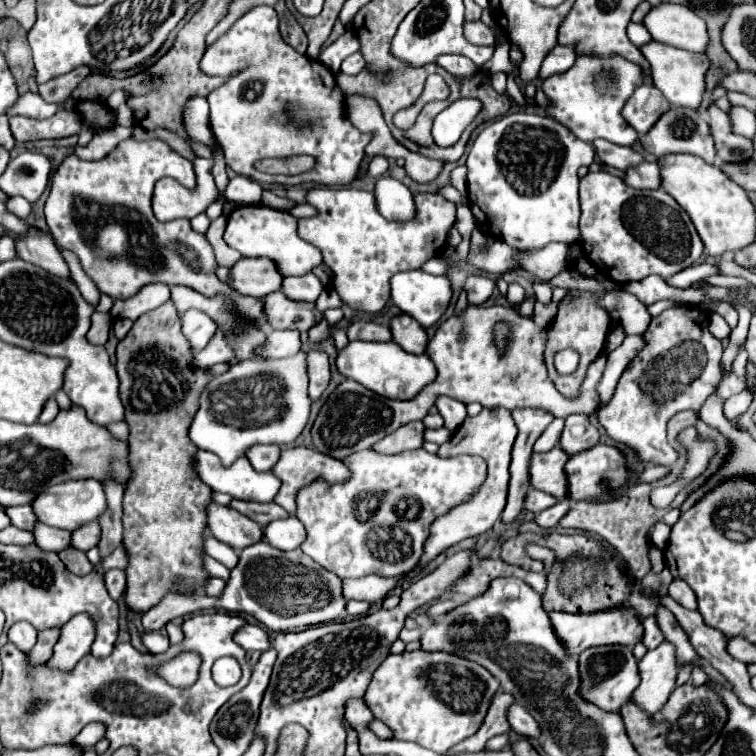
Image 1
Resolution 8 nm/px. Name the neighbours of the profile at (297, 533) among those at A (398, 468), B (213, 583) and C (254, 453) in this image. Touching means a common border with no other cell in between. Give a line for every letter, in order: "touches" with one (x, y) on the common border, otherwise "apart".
A: touches (304, 527)
B: apart
C: apart

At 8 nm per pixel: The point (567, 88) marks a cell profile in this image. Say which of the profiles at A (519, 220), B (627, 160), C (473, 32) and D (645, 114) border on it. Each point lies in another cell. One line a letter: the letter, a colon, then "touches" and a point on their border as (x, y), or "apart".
A: touches (568, 127)
B: touches (613, 142)
C: apart
D: touches (622, 108)

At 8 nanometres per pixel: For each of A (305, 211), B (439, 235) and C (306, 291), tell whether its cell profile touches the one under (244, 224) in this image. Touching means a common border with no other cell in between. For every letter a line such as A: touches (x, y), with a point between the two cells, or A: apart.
A: touches (293, 215)
B: touches (309, 241)
C: touches (298, 275)

